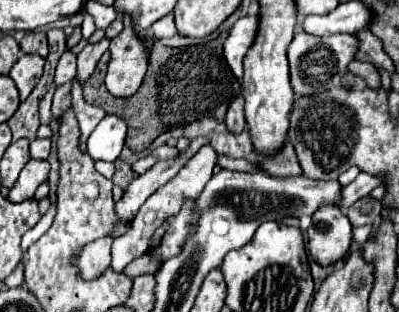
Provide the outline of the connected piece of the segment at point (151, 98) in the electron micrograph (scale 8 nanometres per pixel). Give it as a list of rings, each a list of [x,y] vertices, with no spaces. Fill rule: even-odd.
[[[223,31],[217,39],[191,45],[191,47],[179,47],[171,49],[161,45],[159,41],[151,49],[149,69],[143,79],[143,85],[139,87],[137,95],[131,95],[127,99],[117,99],[105,89],[105,69],[109,61],[109,51],[103,53],[99,59],[93,75],[87,79],[83,87],[83,99],[85,103],[101,107],[105,113],[115,113],[123,117],[129,123],[129,147],[133,151],[147,149],[153,139],[157,139],[161,133],[187,125],[191,121],[203,119],[203,117],[215,117],[219,121],[225,119],[225,111],[229,103],[239,95],[239,81],[229,71],[225,59],[223,59],[223,43],[227,39],[229,31]]]

